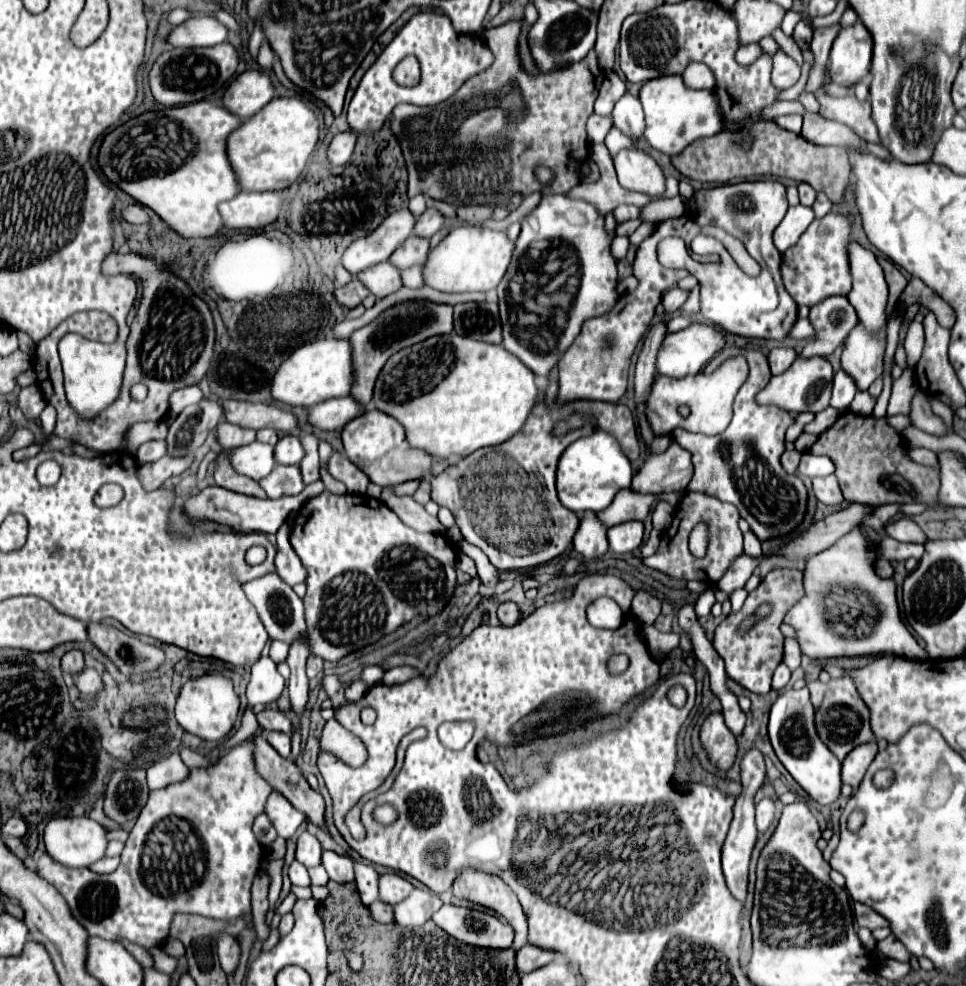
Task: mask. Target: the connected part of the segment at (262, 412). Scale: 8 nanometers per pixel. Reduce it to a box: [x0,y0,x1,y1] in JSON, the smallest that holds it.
[224,400,298,432]

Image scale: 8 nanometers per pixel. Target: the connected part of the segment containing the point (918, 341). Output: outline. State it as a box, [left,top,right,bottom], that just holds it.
[906,320,925,368]

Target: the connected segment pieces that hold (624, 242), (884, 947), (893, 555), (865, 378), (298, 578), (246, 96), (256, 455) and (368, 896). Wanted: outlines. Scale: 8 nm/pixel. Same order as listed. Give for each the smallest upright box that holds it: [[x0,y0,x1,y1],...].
[[612,236,630,260],[876,934,910,962],[877,538,924,560],[842,324,884,390],[276,522,306,586],[224,70,274,120],[228,442,276,480],[354,864,380,906]]

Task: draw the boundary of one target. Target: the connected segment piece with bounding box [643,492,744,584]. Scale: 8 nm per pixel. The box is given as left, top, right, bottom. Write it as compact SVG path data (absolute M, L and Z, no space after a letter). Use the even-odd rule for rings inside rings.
M686 494L684 500L680 502L680 506L676 508L676 534L670 534L666 536L666 542L660 542L662 548L658 548L650 558L644 558L643 563L652 568L652 570L658 570L674 580L682 580L682 582L688 582L688 580L704 580L704 582L710 582L710 584L716 584L728 570L728 566L742 556L742 532L738 528L738 520L740 520L740 514L736 510L736 506L732 504L726 504L726 502L720 502L716 498L710 498L706 494ZM698 522L706 522L708 528L710 528L710 546L708 546L708 554L706 558L698 560L690 554L688 550L688 536L692 532L692 528L698 524Z

